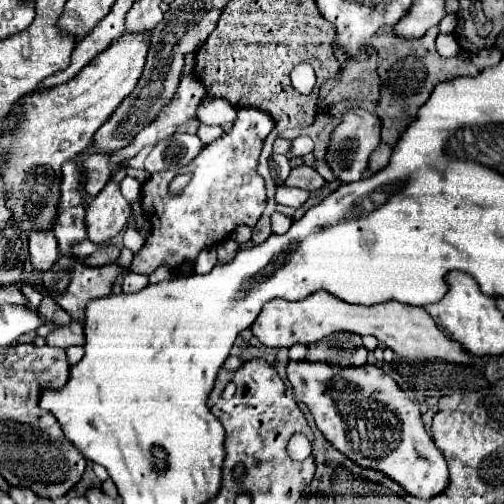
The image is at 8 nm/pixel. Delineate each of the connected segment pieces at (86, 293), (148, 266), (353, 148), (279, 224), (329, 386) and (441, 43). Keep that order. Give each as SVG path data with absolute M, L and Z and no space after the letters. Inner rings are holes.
M59 257L55 261L55 265L43 273L43 285L47 289L47 293L55 299L55 303L59 307L63 307L75 321L83 321L85 319L85 307L89 301L99 299L99 297L107 297L111 295L111 287L115 277L121 273L119 265L109 265L109 267L87 267L83 261L79 259L67 259L67 257Z
M255 107L237 109L237 121L233 129L223 135L223 139L205 145L191 163L179 167L177 171L161 171L151 175L143 185L143 209L151 225L151 235L141 251L135 253L129 271L153 273L159 265L177 269L187 261L195 261L201 249L217 245L229 237L237 225L245 223L253 227L267 205L265 181L257 173L257 166L263 141L273 127L275 123L267 113ZM181 173L191 175L189 185L177 197L167 197L169 181Z
M351 109L343 115L343 121L339 123L339 127L333 131L331 137L331 145L329 145L329 153L327 153L327 163L333 169L333 173L343 181L357 181L367 177L367 169L369 169L369 155L381 145L381 121L379 117L363 111L363 109Z
M273 213L271 215L271 227L273 227L273 233L285 233L291 227L291 219L285 217L283 213Z
M289 361L287 365L287 379L293 385L295 399L303 401L321 433L327 437L335 449L339 449L343 455L353 459L361 467L379 469L411 495L431 499L443 487L447 487L447 469L445 469L445 457L441 451L433 445L433 439L427 435L421 411L417 401L407 401L403 389L377 365L361 365L361 367L337 367L329 363L311 363L311 361Z
M451 33L437 35L437 53L441 57L455 57L459 51L459 43Z

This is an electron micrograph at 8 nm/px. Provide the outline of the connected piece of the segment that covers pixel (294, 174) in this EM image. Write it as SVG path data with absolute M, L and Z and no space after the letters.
M307 165L295 167L285 181L287 187L299 187L305 191L317 191L323 187L323 183L325 183L325 179L313 167L307 167Z

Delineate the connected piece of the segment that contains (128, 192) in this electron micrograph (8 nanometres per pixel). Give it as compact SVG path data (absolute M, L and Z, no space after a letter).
M126 176L123 181L121 181L121 193L123 193L123 197L127 199L127 201L133 201L139 193L141 193L141 184L140 182L133 177Z

